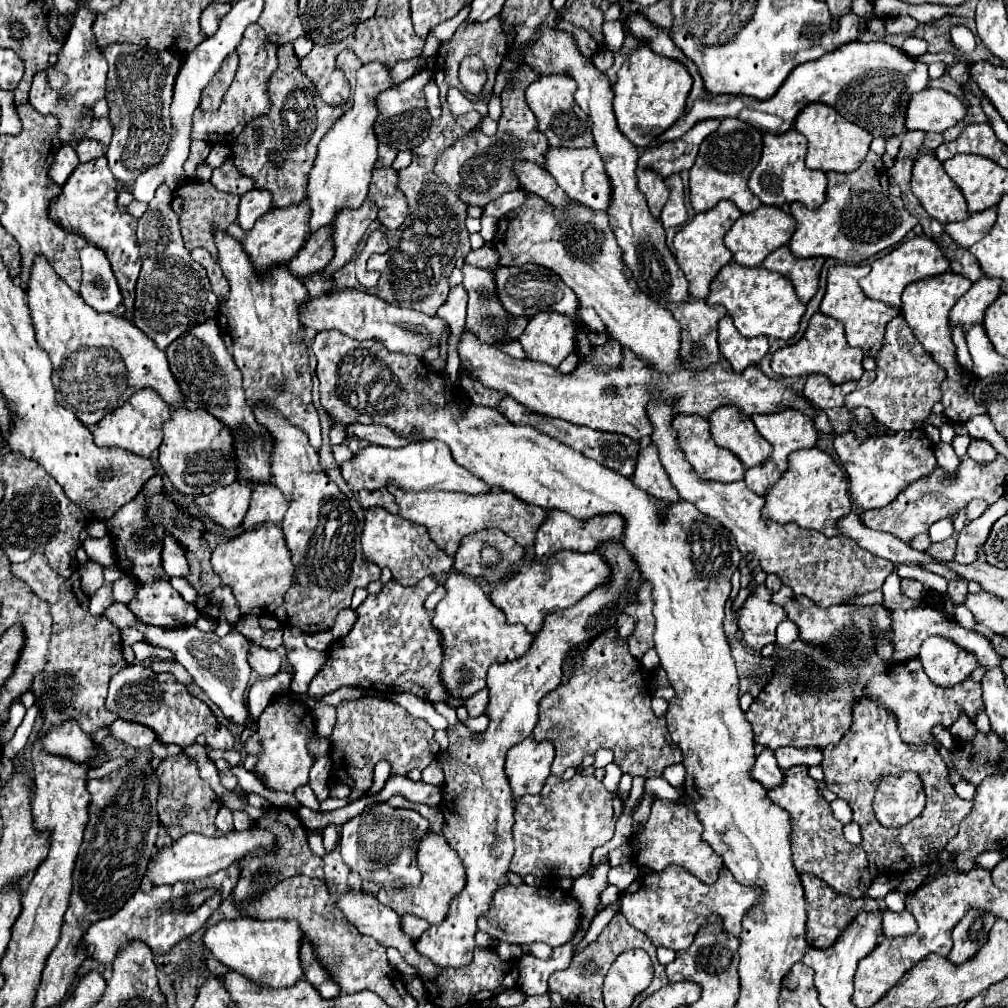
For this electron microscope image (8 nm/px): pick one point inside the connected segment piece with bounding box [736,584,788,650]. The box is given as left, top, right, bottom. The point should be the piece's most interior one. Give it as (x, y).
(757, 619)

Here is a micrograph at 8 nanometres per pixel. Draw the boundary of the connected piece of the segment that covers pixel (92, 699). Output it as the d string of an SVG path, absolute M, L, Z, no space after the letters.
M30 556L26 562L22 564L12 564L12 574L16 574L20 580L24 580L38 598L46 600L50 604L50 612L54 618L52 624L52 638L50 638L50 650L48 650L48 664L44 666L44 672L40 672L40 676L36 676L32 680L30 692L36 696L36 706L38 706L38 714L42 718L42 728L40 732L44 732L44 728L50 728L52 724L62 724L64 720L76 720L80 724L80 728L94 738L94 734L104 728L110 726L116 716L112 712L106 710L104 702L106 702L106 694L108 694L108 684L110 678L120 672L120 668L126 668L128 662L122 656L122 640L120 640L120 630L106 618L106 616L92 616L88 612L88 604L90 598L82 592L80 588L80 576L74 578L64 578L60 574L56 574L50 566L46 556Z

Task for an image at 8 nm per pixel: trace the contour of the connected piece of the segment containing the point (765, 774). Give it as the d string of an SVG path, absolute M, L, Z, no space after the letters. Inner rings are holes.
M764 748L760 754L756 754L756 764L752 766L752 778L764 788L774 788L784 782L784 772L778 768L774 752Z

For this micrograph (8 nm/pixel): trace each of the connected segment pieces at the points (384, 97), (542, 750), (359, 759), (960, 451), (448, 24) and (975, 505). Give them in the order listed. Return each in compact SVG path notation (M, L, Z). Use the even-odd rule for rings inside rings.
M428 68L420 70L416 76L404 80L402 84L398 84L392 90L386 90L378 96L376 104L380 108L380 116L376 120L376 136L380 142L390 144L396 150L414 150L416 146L420 146L426 136L428 136L428 128L432 124L432 116L426 108L426 100L424 100L424 84L432 80L432 72Z
M522 740L512 746L506 754L506 774L512 784L514 798L518 800L524 794L536 794L544 788L546 778L550 776L550 766L554 760L554 746L550 740Z
M362 698L342 702L338 706L338 720L330 742L332 764L342 772L342 776L332 776L332 780L344 782L352 790L360 792L366 792L372 786L374 766L382 758L390 760L392 774L408 774L414 768L424 770L438 754L434 730L424 720L410 716L402 706L388 698Z
M956 434L956 436L954 436L954 440L952 440L952 448L954 448L954 452L956 452L960 458L966 456L966 450L968 450L970 440L972 440L972 438L970 438L968 434Z
M467 5L453 18L435 26L429 32L429 35L436 36L436 38L438 38L442 43L449 40L457 30L458 26L467 18L469 12L470 5Z
M972 500L966 506L967 520L973 521L976 518L980 517L987 508L988 504L984 500Z

